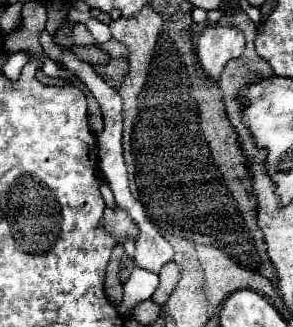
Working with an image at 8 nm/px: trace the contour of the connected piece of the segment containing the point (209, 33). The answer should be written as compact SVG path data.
M208 24L196 40L196 54L212 80L218 80L224 66L244 52L244 34L234 26Z

